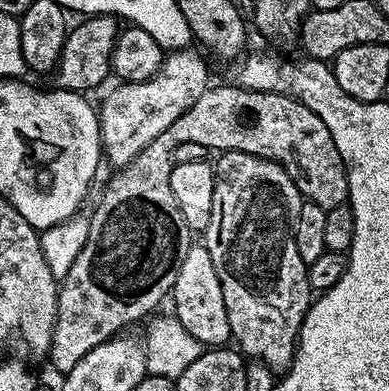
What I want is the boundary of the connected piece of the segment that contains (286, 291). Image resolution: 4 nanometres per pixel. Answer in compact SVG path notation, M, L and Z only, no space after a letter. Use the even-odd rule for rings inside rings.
M220 153L223 154L219 162L216 160L213 165L213 215L205 230L205 244L209 259L213 259L213 267L217 267L217 279L221 279L221 295L225 295L225 315L229 315L231 341L248 358L265 363L273 371L285 371L291 366L299 332L313 300L313 290L307 278L308 265L297 252L295 242L295 220L305 198L278 161L248 153Z

